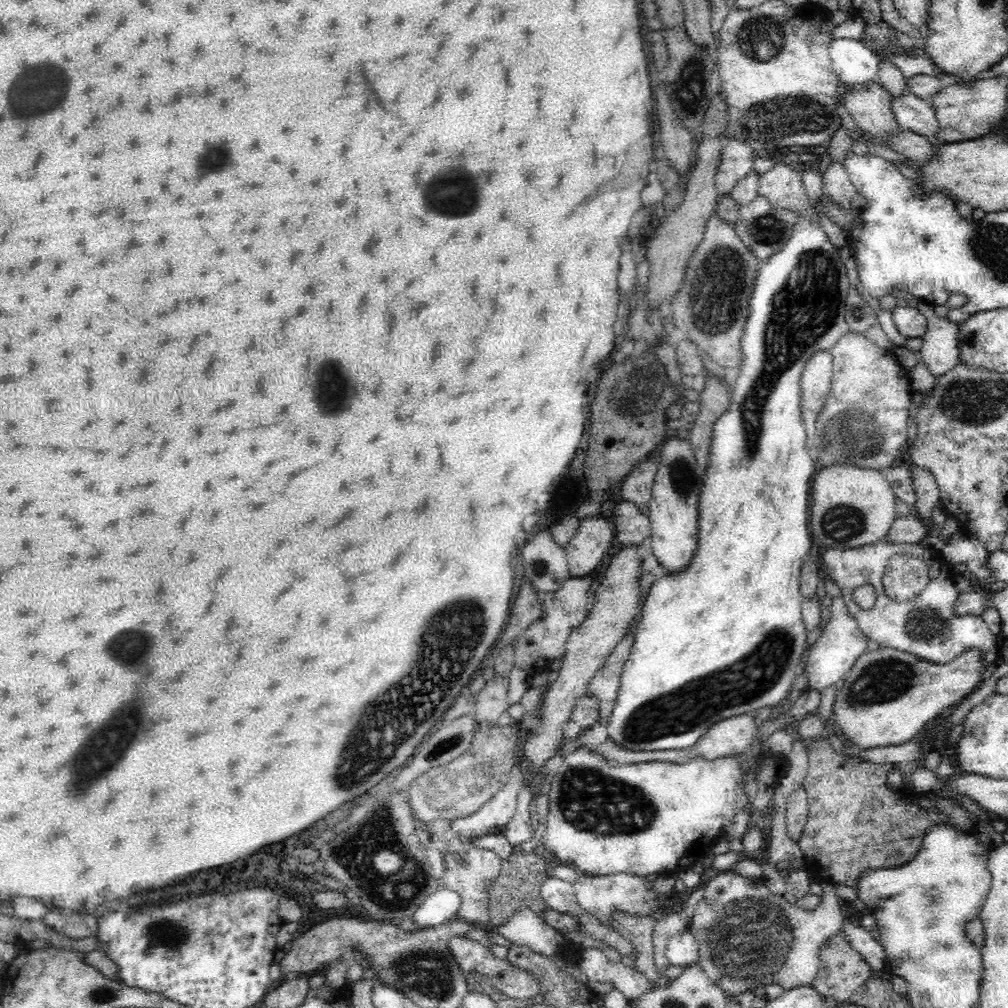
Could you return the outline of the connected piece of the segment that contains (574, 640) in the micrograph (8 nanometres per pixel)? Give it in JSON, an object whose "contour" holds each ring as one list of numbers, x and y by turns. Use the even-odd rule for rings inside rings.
{"contour":[[624,546,624,550,614,554,614,558,610,560,610,564,606,566,606,570,602,574,600,588,592,594,590,614,586,616,582,626,570,634,570,638,566,642,566,654,564,654,560,676,550,684,550,688,544,696,542,722,538,728,534,728,528,734,526,746,522,752,522,754,526,754,526,762,528,762,528,768,532,774,538,774,548,758,564,752,560,748,562,740,564,740,564,722,572,720,578,698,588,692,588,686,590,686,594,674,606,664,612,650,628,636,628,632,632,632,634,622,640,616,640,608,642,608,644,600,640,598,642,590,640,590,638,582,642,578,644,566,640,562,638,550,640,550,640,546]]}

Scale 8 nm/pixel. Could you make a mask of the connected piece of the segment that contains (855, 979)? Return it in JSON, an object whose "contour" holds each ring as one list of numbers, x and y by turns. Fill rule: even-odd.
{"contour":[[840,930,832,938,828,938,824,942,824,946,822,946,822,952,820,952,820,970,818,970,818,978,812,982,812,988,818,990,818,994,824,1000,832,1000,836,1004,848,1004,848,1000,854,996,854,992,858,988,862,988,872,976,874,976,874,970,852,948,852,944,848,942,848,936,844,934,844,930]]}

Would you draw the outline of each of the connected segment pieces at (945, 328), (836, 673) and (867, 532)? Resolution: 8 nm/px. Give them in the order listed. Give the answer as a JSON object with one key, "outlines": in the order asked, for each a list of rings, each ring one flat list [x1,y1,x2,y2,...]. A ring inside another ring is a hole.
{"outlines":[[[918,304,918,310,928,320,928,332,922,336,922,362,930,368,932,376,942,376,960,362,960,330,962,324,948,318,936,318,932,304]],[[836,598,834,604,832,604,830,622,826,624,818,642,810,648,810,658,808,658,808,664,806,664,810,682,808,682,806,690,822,692,824,688,830,688,838,680,846,678,848,672,852,670,852,666,858,662,858,658,864,656,866,652,868,652,866,636,864,636,864,632,860,632,860,624,856,624,856,618,852,618,852,614,848,612,848,606,846,606,844,598]],[[840,464,822,468,816,474,810,498,810,532,814,544,822,544,832,550,872,546,888,536,896,518,896,496,892,492,892,484,882,472]]]}

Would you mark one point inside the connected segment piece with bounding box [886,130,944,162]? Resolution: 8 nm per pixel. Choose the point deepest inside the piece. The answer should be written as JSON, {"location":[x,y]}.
{"location":[913,146]}

